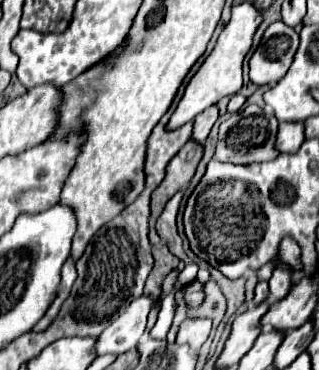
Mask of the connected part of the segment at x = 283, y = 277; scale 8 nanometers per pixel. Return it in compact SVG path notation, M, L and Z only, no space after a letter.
M275 268L273 276L269 280L269 302L279 302L281 298L285 298L285 294L291 288L291 272L283 270L283 268Z

